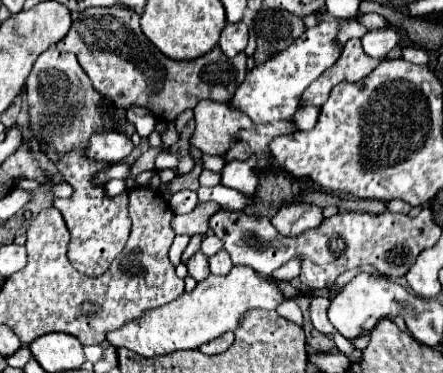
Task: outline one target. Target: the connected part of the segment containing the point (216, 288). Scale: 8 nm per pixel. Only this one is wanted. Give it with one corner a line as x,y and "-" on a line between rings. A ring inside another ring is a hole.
233,266
229,274
225,276
215,276
211,274
209,278
205,278
203,282
199,282
193,292
185,292
183,296
179,296
177,300
173,300
171,304
165,304
161,308
155,308
155,310
149,310
145,312
143,318
135,320
135,322
129,322
125,324
123,328
119,330
113,330
113,332
107,332
107,340
115,346
115,348
129,348
133,352
137,352
139,356
157,356
157,354
171,354
171,352
177,352
177,350
189,350
189,348
199,348
201,344
209,342
209,340
215,340
219,336
223,336
225,332
235,332
235,328
239,328
241,324
241,318
257,308
257,310
275,310
283,300
285,296
281,294
279,286
277,286
279,280
271,278
263,278
263,276
257,276
257,272
253,268
247,268
247,266

